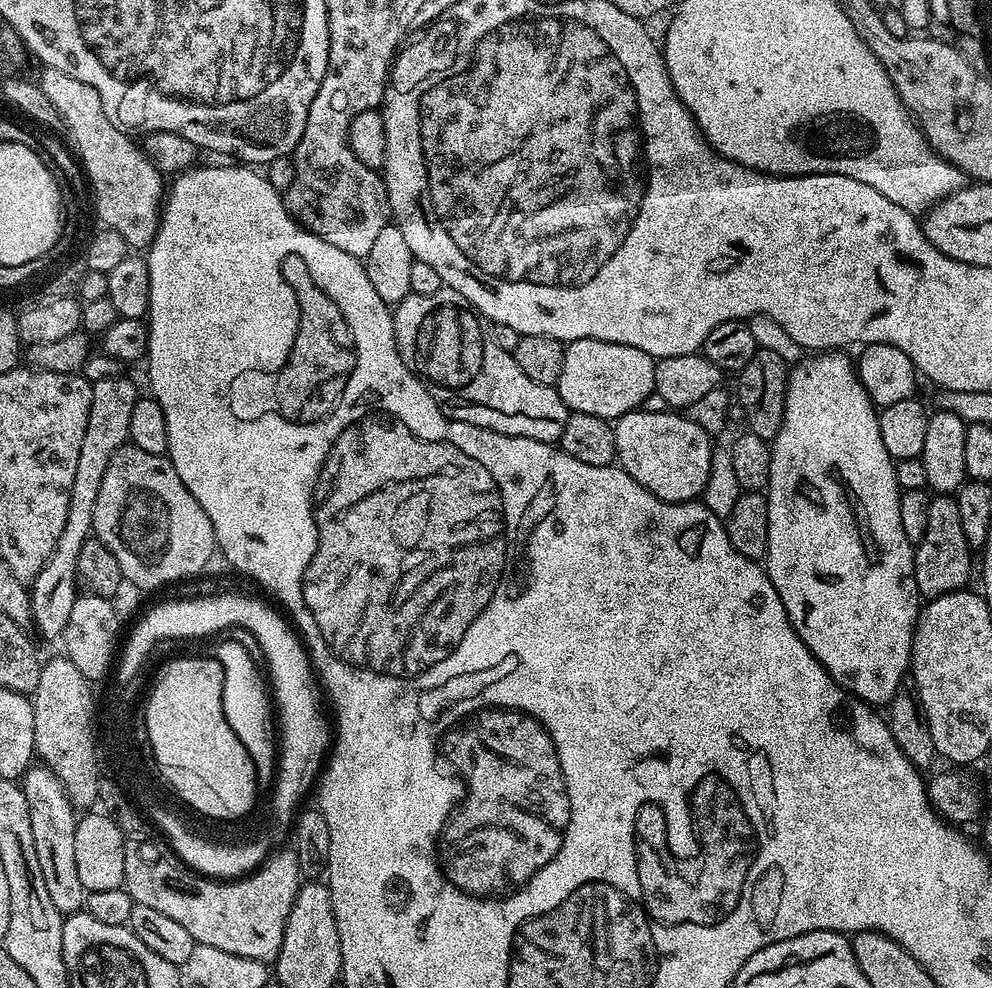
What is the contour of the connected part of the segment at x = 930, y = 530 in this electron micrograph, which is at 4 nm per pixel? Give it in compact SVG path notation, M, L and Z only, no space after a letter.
M936 494L930 499L930 518L926 521L926 534L914 548L914 578L921 597L931 598L959 592L972 576L973 548L962 534L962 521L958 519L958 502L951 495Z

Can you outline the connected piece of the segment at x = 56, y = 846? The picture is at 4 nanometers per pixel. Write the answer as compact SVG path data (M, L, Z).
M32 766L22 777L26 802L30 806L30 827L34 829L34 850L38 850L38 866L42 866L42 879L54 906L61 916L73 916L84 908L85 891L78 879L78 865L74 858L74 830L77 809L66 794L62 782L48 768Z

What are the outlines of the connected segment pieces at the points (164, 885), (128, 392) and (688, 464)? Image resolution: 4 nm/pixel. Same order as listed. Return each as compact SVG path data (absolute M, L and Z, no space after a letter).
M144 840L141 844L125 843L126 870L123 887L128 889L133 901L142 906L151 906L153 910L166 914L166 918L174 918L174 922L179 922L188 931L190 938L194 938L198 944L218 946L218 950L226 950L226 954L238 954L242 958L275 961L282 950L286 918L290 918L294 898L302 883L300 863L295 851L273 851L255 872L225 882L192 871L171 847L160 844L155 844L152 840Z
M121 374L102 378L92 386L90 414L86 418L86 434L82 438L82 454L78 454L78 471L74 473L74 490L70 490L70 510L66 513L66 526L62 526L62 538L54 546L54 554L44 564L36 579L31 581L32 624L44 636L63 637L70 619L70 610L78 595L76 567L82 542L93 535L94 502L98 502L98 490L102 487L102 478L106 475L106 466L119 448L129 443L130 417L134 411L134 402L138 398L136 384Z
M672 410L664 412L627 412L614 421L616 460L634 482L641 484L650 494L671 504L696 500L710 478L714 451L713 437L687 415Z

